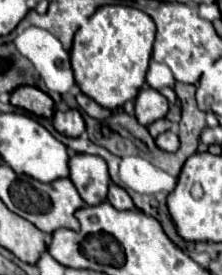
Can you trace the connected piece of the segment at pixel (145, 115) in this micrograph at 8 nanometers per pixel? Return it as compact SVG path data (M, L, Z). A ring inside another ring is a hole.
M143 87L139 91L139 95L135 99L135 117L141 125L147 127L153 121L163 119L167 115L167 111L169 111L169 103L159 91L155 91L151 87Z

